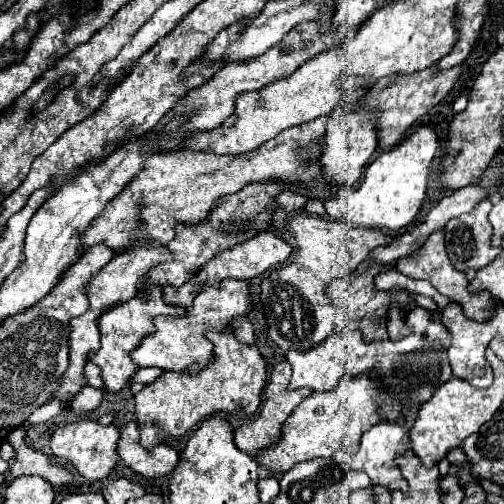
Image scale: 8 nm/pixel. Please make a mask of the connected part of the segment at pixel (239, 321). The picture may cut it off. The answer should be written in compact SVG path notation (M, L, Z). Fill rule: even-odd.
M237 317L232 322L234 334L240 342L248 345L255 344L253 326L247 317Z

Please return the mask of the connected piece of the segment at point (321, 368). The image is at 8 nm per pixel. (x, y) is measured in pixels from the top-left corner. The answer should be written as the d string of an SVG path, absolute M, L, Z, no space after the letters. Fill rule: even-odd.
M412 308L410 316L406 316L408 326L412 328L412 334L406 336L400 342L382 340L382 342L362 342L358 332L350 334L332 334L322 344L306 350L306 352L286 352L288 362L292 364L294 372L294 386L306 386L306 388L334 388L334 384L342 376L356 376L366 372L378 372L386 386L400 392L412 392L412 402L418 406L420 402L428 400L438 388L440 382L446 382L452 376L446 350L450 346L450 334L446 332L446 326L440 322L440 312L428 312L424 308Z

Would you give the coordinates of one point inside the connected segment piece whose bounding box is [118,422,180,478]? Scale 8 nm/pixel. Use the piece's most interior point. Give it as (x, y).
(159, 461)

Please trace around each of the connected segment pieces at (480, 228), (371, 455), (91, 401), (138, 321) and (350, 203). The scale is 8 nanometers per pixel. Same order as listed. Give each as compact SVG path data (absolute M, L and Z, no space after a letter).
M482 200L482 202L478 202L474 206L472 212L462 214L458 218L452 218L446 224L446 252L448 252L448 258L454 264L454 268L458 268L460 272L466 274L468 280L472 280L474 274L480 268L484 268L486 264L490 264L500 252L500 248L494 248L490 244L490 236L492 236L492 224L488 222L490 208L492 208L492 202L490 200Z
M378 422L378 424L374 424L370 430L366 430L362 434L360 450L352 456L350 468L366 472L370 476L370 482L374 486L384 486L390 492L392 490L406 490L406 480L404 480L402 472L398 470L398 466L394 464L394 456L398 456L398 452L406 450L406 448L402 448L404 434L406 434L406 428L402 428L398 424L390 424L390 422Z
M86 386L82 388L70 402L72 410L76 414L80 412L94 412L102 400L102 394L104 394L104 388L92 388L92 386Z
M152 284L150 288L146 288L142 294L134 296L132 300L124 302L124 304L116 304L110 310L106 310L104 314L98 316L98 330L100 330L100 348L90 352L90 362L94 362L100 370L102 370L102 380L104 386L112 392L118 392L138 370L138 366L130 360L130 350L134 350L138 346L138 340L142 340L142 336L146 336L146 332L150 332L150 328L154 328L152 318L158 314L164 316L180 316L184 314L186 308L182 306L168 306L162 300L162 292L158 284Z
M420 126L408 138L400 140L390 152L380 154L364 172L360 186L346 198L344 220L352 226L400 230L418 214L426 190L430 166L438 148L436 132L430 126Z

